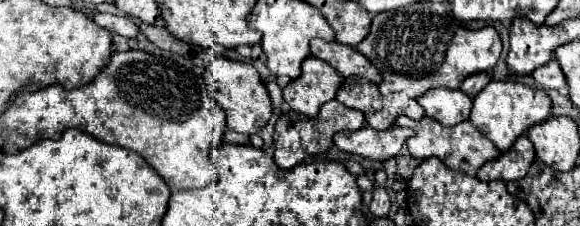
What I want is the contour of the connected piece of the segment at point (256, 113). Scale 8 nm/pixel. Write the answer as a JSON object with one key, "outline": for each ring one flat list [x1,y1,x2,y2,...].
{"outline":[[218,56,210,61,202,76,206,78,210,96,224,108,226,126,230,130,250,136,250,134,258,134,268,124,268,120,272,116,270,96,266,92,266,86,262,84,262,78,258,76,258,72,252,64,234,62,234,60]]}

